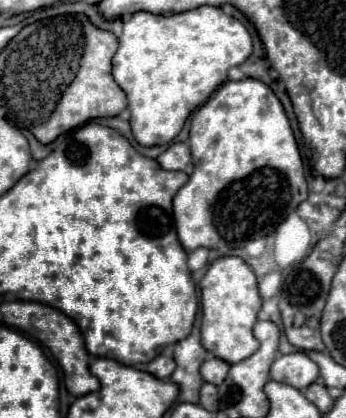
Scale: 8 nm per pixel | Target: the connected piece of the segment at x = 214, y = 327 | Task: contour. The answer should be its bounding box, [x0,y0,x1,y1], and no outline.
[201,256,261,364]

